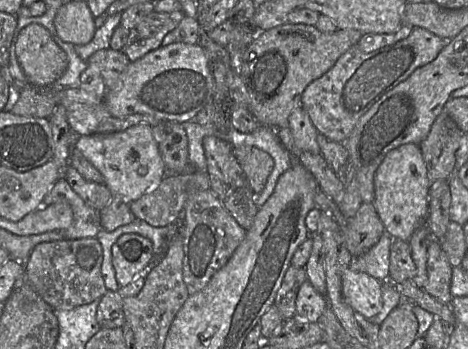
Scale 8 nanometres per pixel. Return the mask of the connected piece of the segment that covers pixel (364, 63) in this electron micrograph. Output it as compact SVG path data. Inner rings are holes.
M416 27L407 38L370 53L353 46L329 71L306 87L301 105L319 133L331 141L345 143L361 116L417 68L434 61L446 42L426 29Z

